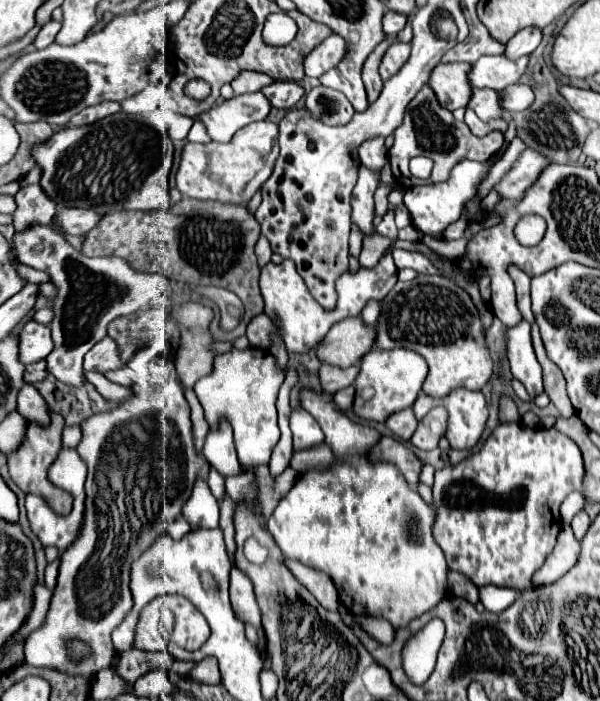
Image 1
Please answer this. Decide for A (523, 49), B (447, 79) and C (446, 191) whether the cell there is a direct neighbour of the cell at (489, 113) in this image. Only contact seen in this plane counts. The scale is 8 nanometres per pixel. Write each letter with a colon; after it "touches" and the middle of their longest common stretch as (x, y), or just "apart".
A: apart
B: touches (469, 98)
C: apart

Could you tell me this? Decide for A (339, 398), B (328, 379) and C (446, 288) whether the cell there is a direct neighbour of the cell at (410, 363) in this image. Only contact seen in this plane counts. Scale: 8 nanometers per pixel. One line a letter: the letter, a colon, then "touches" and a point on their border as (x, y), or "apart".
A: touches (353, 397)
B: touches (357, 374)
C: touches (409, 350)

